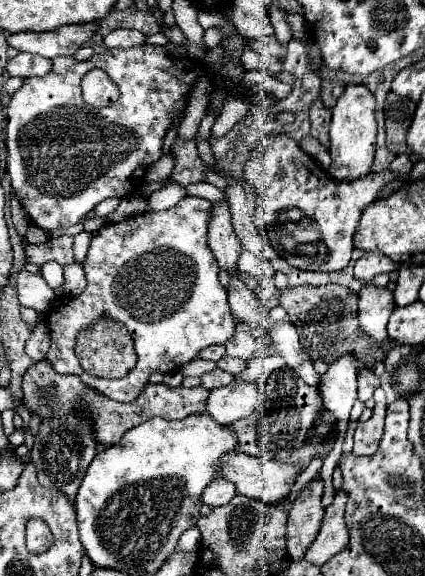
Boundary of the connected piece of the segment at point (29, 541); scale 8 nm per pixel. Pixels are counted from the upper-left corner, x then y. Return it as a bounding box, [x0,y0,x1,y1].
[26,523,54,553]

